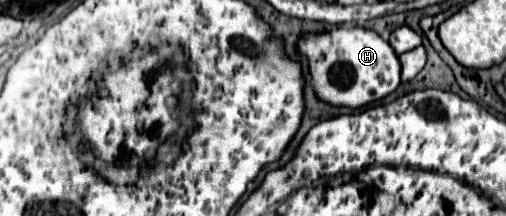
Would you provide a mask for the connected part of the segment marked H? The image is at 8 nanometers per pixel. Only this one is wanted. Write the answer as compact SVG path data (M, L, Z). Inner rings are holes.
M336 27L322 33L308 33L298 39L296 49L308 61L314 95L328 105L358 109L384 99L400 85L398 55L390 43L372 29Z

